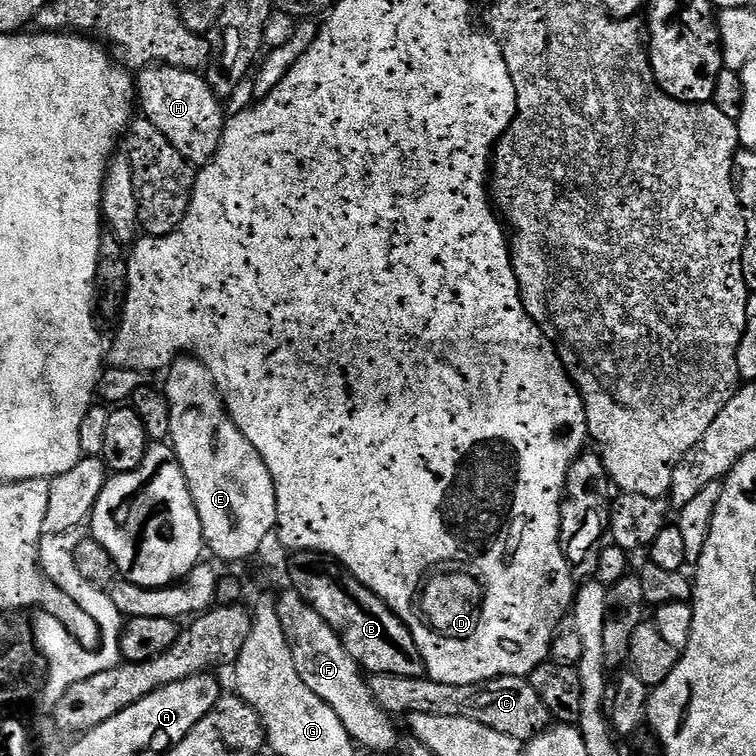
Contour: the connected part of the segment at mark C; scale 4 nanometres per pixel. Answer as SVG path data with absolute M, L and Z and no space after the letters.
M372 674L367 681L373 700L389 714L417 712L442 714L442 718L470 718L470 722L482 722L482 726L490 726L490 730L498 730L498 734L506 734L521 742L533 740L553 723L550 710L546 710L546 702L538 698L538 690L534 690L531 679L523 676L499 676L485 684L466 686L429 680L427 675Z

